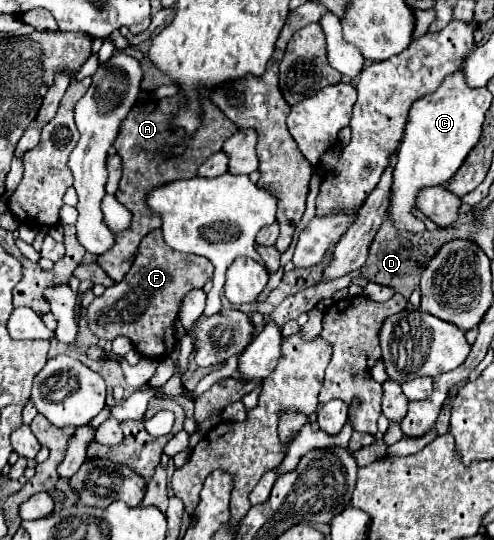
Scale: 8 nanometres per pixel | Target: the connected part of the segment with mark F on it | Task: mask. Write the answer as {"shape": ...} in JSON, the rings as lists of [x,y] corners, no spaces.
{"shape":[[[160,230],[150,232],[138,246],[138,254],[128,270],[128,274],[124,276],[122,282],[106,288],[106,292],[100,298],[94,298],[94,302],[88,308],[80,308],[80,312],[86,314],[88,320],[88,328],[92,330],[92,334],[96,334],[98,338],[104,340],[114,340],[116,336],[128,336],[134,344],[134,348],[148,356],[148,358],[166,358],[174,344],[174,318],[178,316],[182,298],[192,290],[192,288],[202,288],[210,278],[212,278],[214,266],[212,262],[208,262],[208,258],[204,256],[196,256],[196,254],[182,254],[172,250],[164,238],[160,238]]]}

